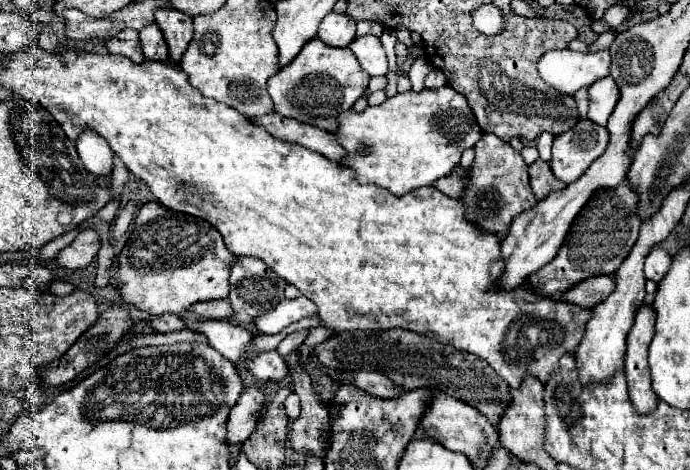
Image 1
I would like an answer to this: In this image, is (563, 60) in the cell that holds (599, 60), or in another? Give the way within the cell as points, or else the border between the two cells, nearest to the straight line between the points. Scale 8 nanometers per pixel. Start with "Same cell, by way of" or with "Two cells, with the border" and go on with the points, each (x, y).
Same cell, by way of (581, 62)

